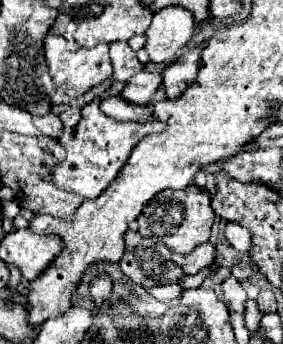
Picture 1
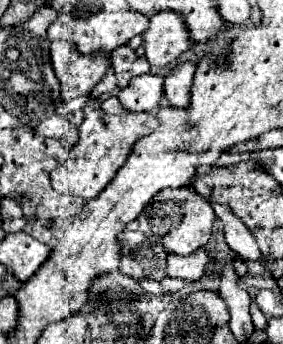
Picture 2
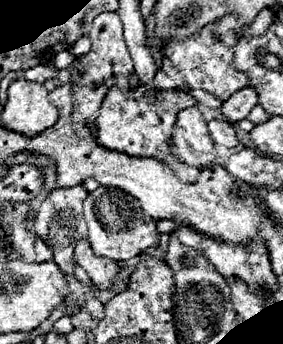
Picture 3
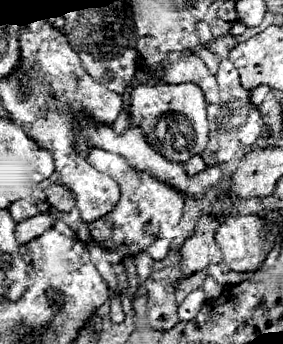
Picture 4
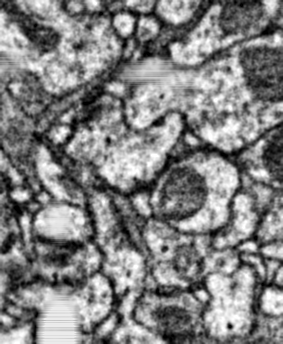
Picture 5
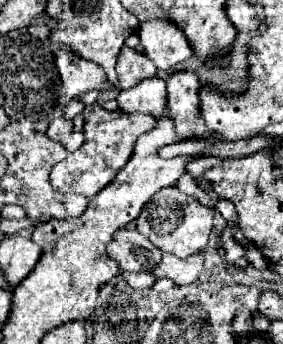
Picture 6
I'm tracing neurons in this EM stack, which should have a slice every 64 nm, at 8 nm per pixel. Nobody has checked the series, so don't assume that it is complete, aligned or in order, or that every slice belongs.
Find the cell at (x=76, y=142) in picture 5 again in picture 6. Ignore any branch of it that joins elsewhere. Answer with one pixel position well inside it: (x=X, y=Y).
(x=110, y=137)

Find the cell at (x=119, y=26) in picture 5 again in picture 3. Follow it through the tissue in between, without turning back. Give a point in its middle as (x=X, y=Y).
(x=238, y=108)

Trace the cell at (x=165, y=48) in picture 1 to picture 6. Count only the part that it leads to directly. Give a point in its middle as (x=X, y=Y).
(x=161, y=42)

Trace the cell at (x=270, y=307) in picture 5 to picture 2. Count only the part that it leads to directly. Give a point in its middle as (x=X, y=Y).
(x=279, y=331)

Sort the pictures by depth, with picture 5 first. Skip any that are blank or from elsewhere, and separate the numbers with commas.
5, 4, 3, 1, 2, 6

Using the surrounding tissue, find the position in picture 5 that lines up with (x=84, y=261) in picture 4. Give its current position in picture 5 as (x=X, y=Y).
(x=81, y=77)

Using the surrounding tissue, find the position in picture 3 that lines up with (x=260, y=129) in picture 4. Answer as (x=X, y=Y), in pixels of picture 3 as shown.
(x=32, y=223)

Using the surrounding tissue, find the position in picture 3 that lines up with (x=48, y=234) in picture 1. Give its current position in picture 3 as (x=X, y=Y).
(x=46, y=113)

